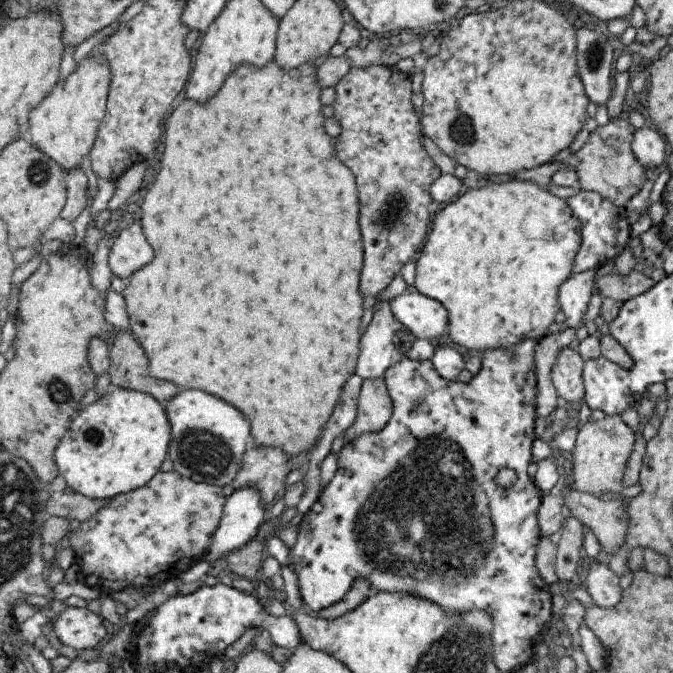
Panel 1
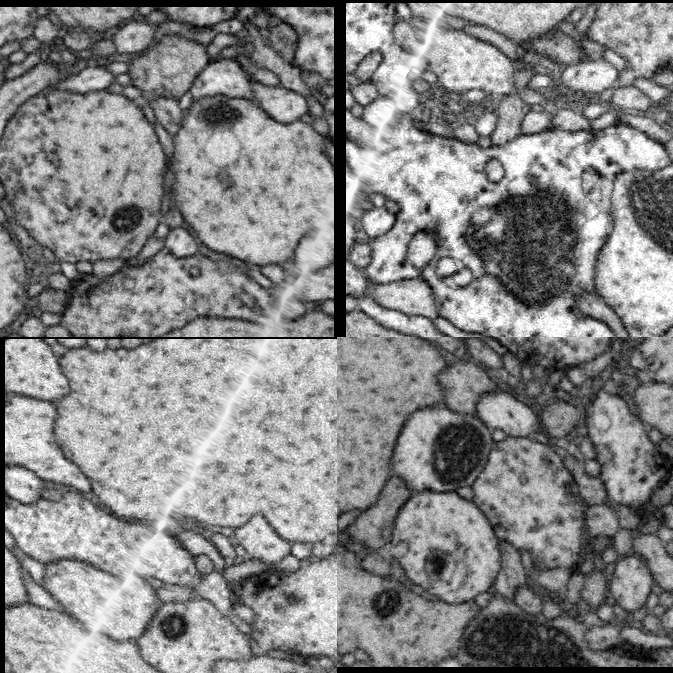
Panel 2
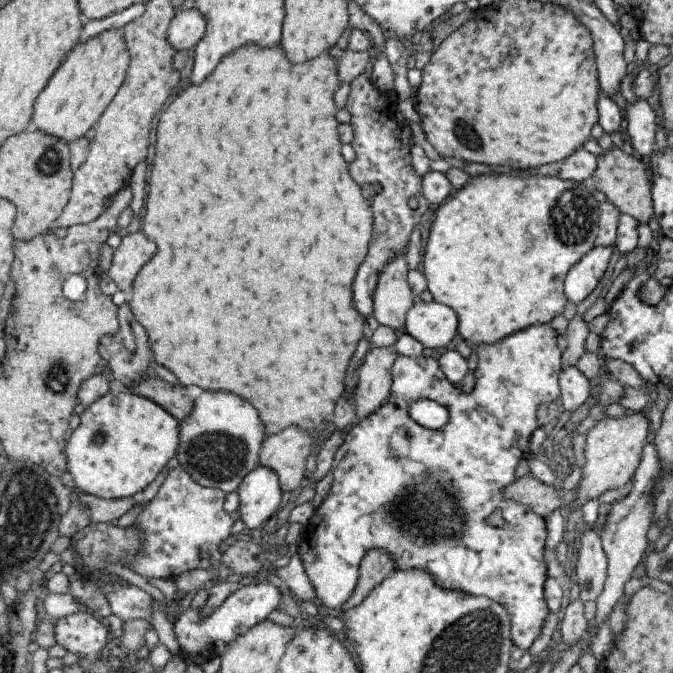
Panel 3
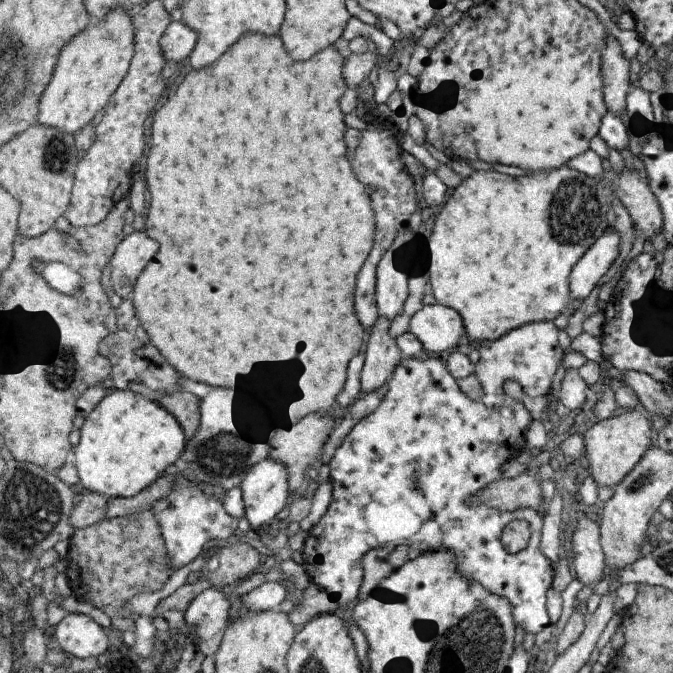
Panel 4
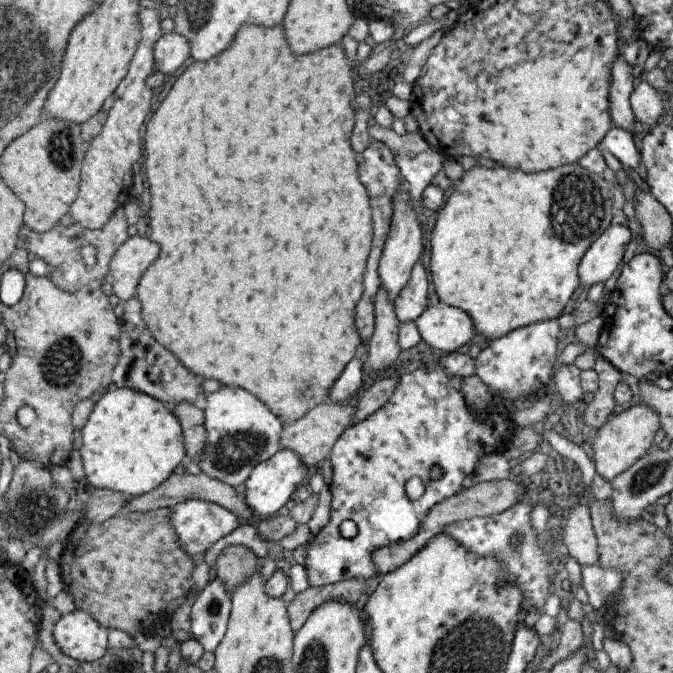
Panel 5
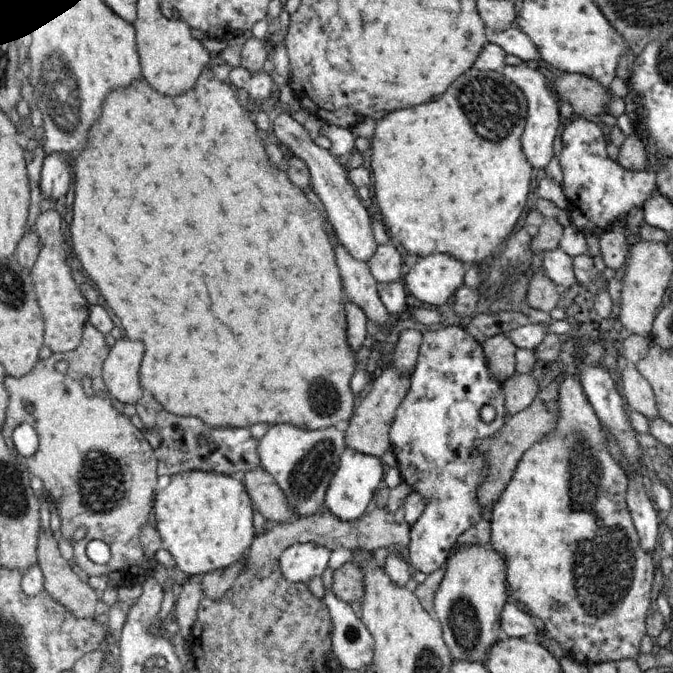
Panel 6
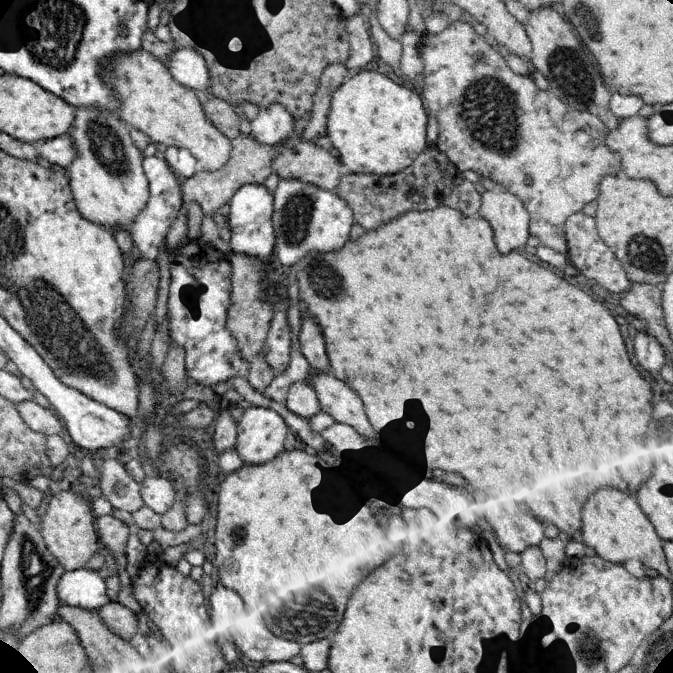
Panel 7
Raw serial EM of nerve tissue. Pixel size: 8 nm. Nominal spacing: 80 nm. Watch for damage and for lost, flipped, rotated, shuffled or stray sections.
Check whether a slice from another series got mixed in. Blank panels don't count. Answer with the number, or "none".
none

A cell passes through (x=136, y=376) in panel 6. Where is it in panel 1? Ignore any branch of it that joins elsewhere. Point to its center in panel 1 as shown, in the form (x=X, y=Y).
(x=131, y=251)

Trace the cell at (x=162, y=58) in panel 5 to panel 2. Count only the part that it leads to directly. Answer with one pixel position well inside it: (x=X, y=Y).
(x=24, y=484)

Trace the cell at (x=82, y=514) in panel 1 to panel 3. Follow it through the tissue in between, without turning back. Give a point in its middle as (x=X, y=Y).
(x=102, y=511)

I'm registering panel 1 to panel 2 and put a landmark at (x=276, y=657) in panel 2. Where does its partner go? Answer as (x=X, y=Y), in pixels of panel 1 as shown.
(x=13, y=271)

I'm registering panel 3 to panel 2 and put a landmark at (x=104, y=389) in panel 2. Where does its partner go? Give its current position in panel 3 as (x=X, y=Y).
(x=289, y=102)

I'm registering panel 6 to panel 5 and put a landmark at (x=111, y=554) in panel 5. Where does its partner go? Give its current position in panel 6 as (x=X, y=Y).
(x=236, y=633)

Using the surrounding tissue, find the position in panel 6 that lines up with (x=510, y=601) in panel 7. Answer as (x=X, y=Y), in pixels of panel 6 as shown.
(x=294, y=25)

